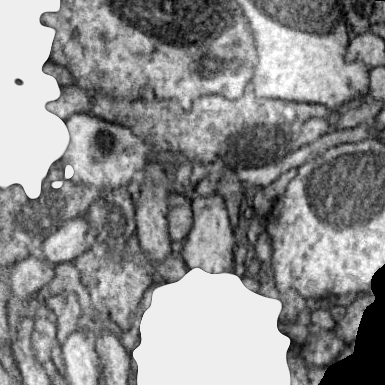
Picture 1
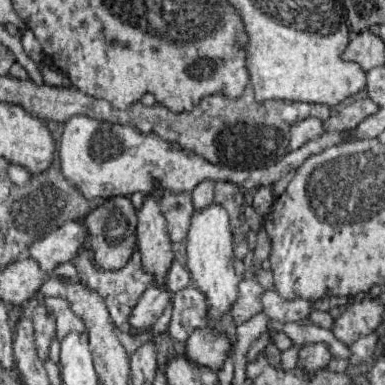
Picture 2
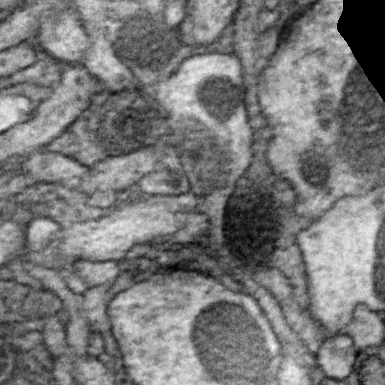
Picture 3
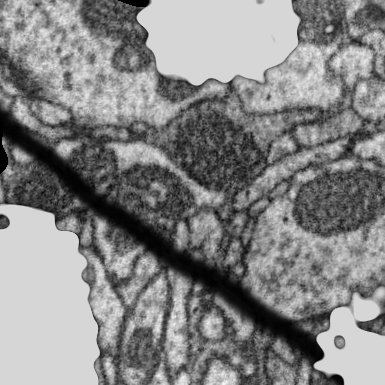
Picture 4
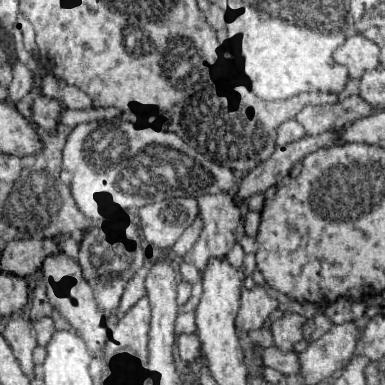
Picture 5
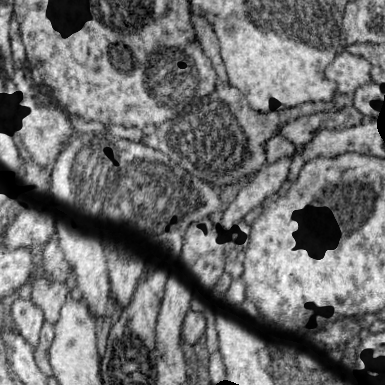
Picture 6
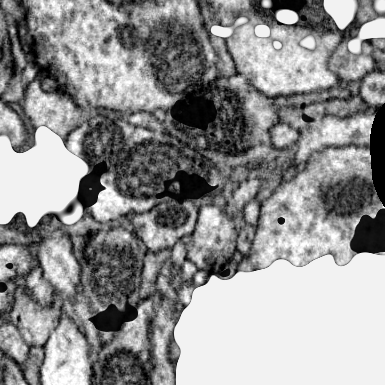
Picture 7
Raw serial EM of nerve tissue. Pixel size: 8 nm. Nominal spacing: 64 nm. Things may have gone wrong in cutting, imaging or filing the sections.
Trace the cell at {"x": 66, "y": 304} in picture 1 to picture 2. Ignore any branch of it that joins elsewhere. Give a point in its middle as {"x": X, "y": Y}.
{"x": 66, "y": 322}

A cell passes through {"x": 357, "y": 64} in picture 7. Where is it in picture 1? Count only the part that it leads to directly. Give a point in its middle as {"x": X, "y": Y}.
{"x": 371, "y": 49}

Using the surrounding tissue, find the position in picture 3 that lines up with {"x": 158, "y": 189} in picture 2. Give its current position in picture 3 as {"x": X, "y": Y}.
{"x": 189, "y": 158}

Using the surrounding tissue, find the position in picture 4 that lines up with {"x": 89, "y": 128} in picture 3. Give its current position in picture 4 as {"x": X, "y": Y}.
{"x": 122, "y": 261}

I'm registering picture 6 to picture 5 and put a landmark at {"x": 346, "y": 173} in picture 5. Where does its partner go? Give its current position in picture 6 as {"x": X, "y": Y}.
{"x": 340, "y": 185}

